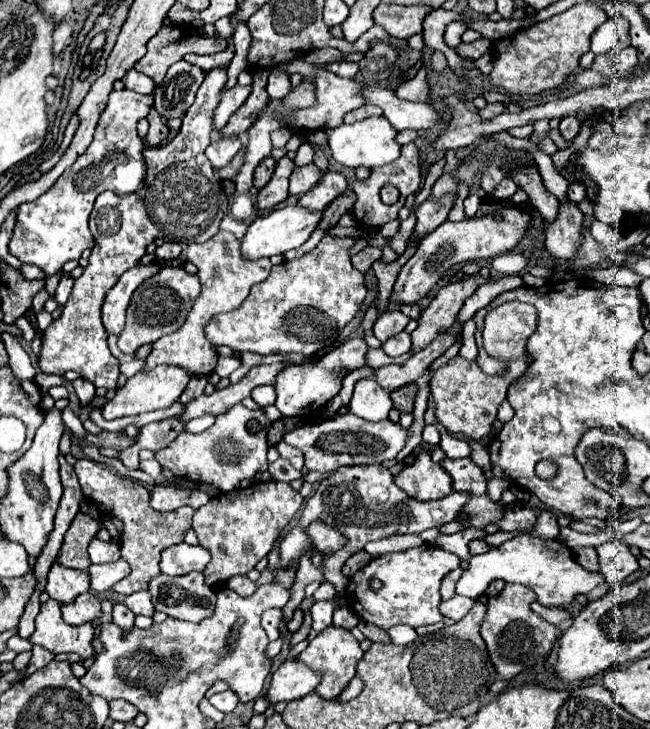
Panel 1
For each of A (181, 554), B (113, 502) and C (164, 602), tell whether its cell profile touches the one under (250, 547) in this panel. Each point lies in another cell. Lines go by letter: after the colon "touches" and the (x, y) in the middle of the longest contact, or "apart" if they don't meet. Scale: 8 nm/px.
A: touches (210, 555)
B: touches (191, 518)
C: touches (205, 581)

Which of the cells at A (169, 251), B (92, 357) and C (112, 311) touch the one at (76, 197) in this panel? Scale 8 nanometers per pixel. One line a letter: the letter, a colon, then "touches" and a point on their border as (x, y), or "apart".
A: apart
B: touches (89, 215)
C: apart

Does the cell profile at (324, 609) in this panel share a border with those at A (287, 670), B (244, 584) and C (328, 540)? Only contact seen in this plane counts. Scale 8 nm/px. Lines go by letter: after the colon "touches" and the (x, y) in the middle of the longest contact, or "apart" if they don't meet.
A: apart
B: apart
C: apart

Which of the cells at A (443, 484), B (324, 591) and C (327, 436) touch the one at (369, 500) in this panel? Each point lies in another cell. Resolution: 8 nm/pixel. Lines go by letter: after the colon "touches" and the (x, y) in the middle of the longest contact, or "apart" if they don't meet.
A: touches (415, 497)
B: touches (333, 586)
C: touches (352, 464)

